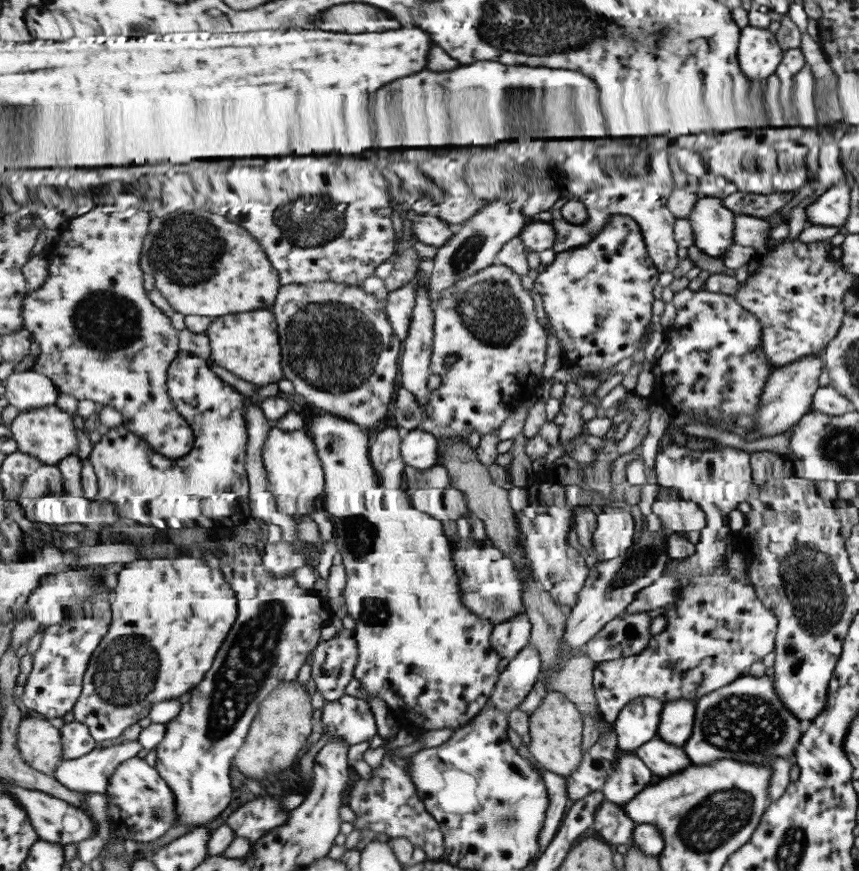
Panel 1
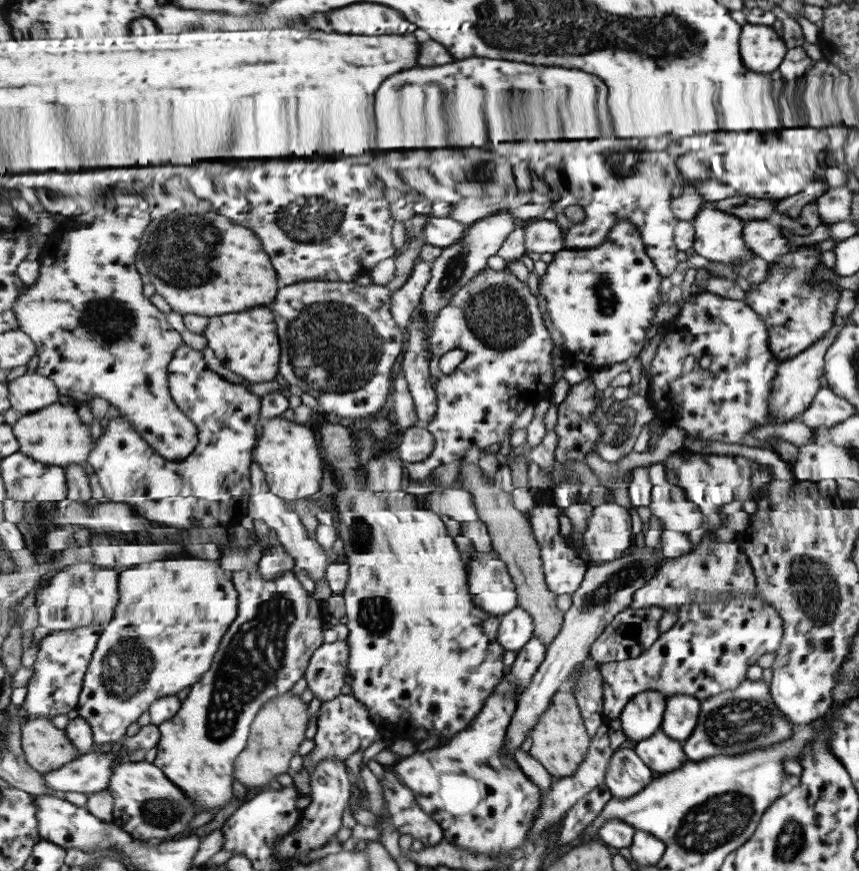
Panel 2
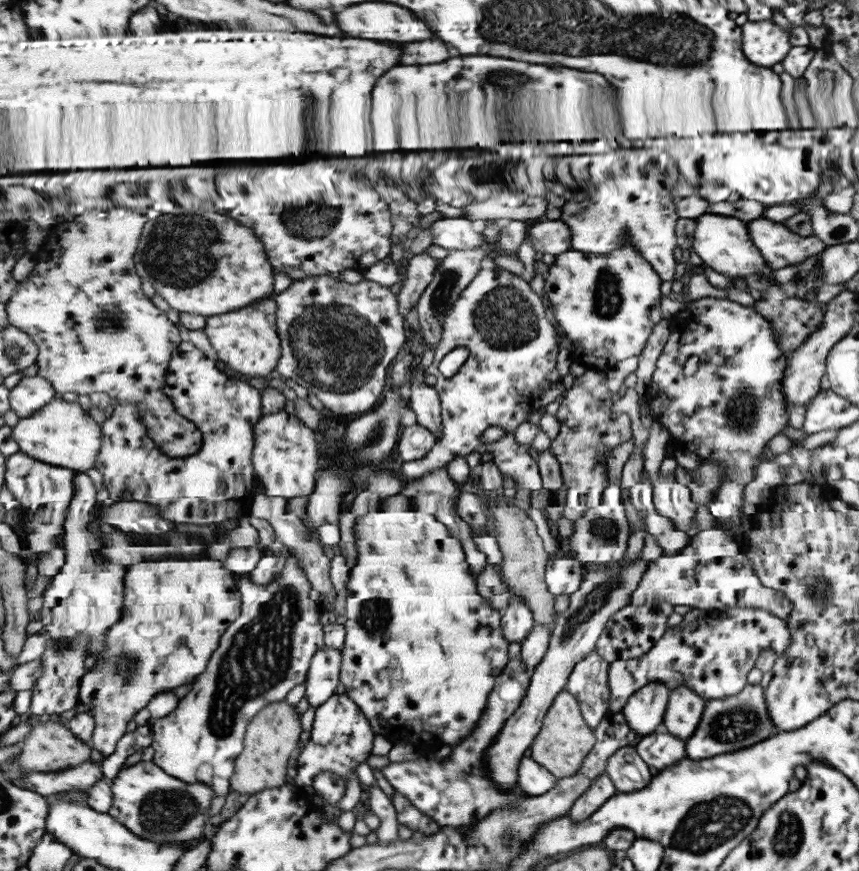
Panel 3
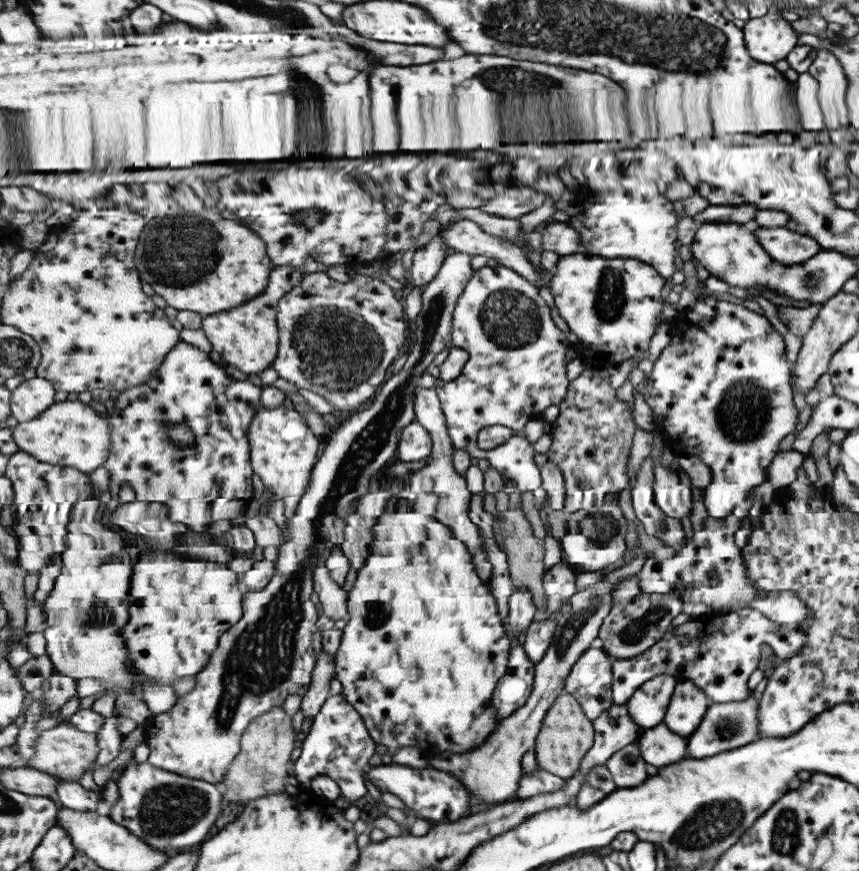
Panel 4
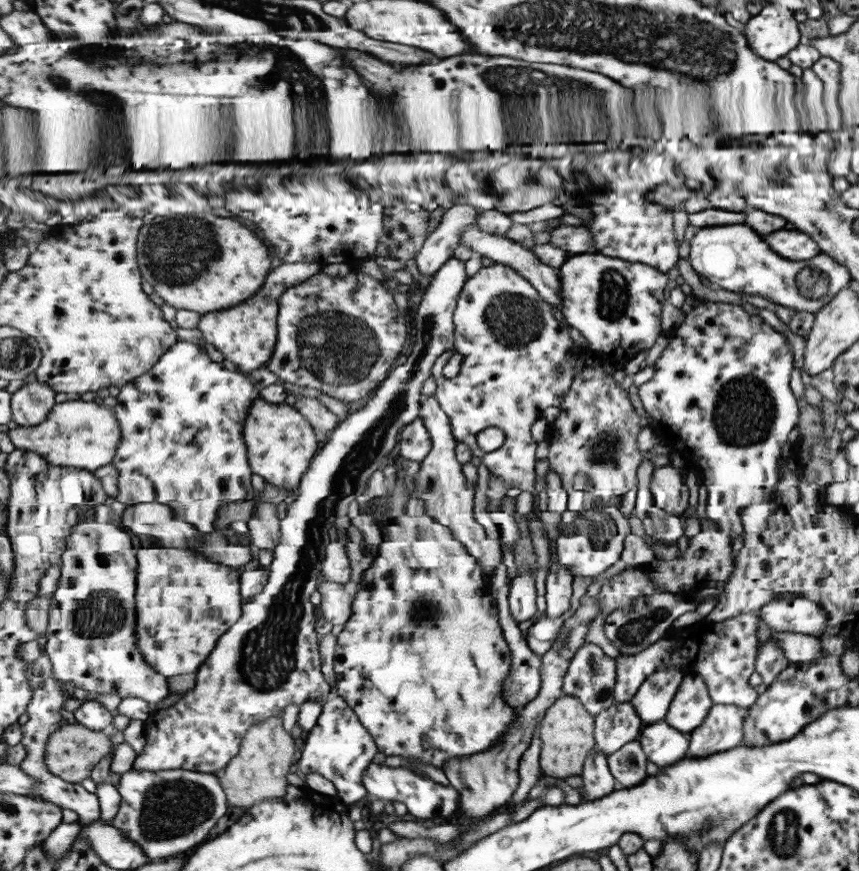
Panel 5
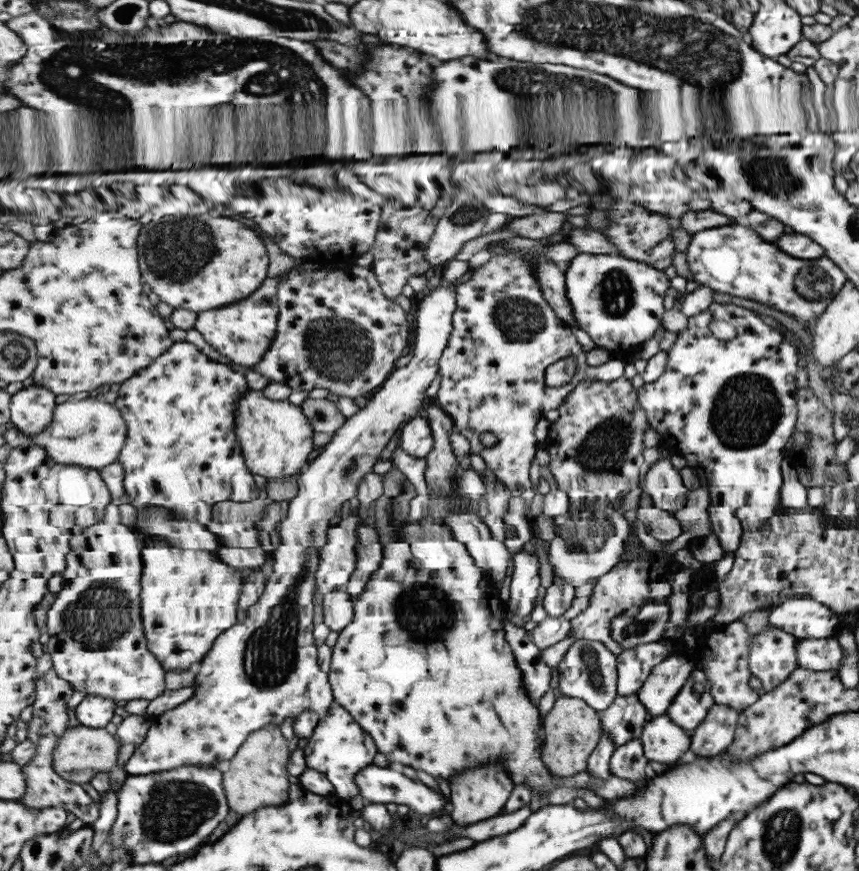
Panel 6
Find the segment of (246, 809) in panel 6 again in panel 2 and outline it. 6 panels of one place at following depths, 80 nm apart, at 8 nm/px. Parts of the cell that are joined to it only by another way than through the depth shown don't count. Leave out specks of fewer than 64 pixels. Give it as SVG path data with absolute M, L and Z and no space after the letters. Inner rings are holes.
M287 691L269 700L256 721L252 722L248 745L236 758L234 780L239 780L247 788L260 790L278 786L282 774L291 774L298 763L297 750L301 742L306 740L309 720L309 704L303 702L301 695Z

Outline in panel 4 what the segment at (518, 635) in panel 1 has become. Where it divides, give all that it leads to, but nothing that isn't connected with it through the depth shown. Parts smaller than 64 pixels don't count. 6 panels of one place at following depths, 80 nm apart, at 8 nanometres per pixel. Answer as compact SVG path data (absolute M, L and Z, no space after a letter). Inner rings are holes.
M517 588L509 599L509 614L506 629L508 634L521 634L534 623L536 607L533 593L528 588Z

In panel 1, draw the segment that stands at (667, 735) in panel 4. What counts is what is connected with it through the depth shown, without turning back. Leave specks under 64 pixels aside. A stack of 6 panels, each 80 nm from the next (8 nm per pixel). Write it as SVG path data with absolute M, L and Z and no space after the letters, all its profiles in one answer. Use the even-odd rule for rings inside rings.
M659 736L645 742L635 753L645 762L645 766L650 770L651 775L659 778L667 777L669 774L679 772L685 766L689 766L689 760L683 754L683 750L668 742L663 742Z

